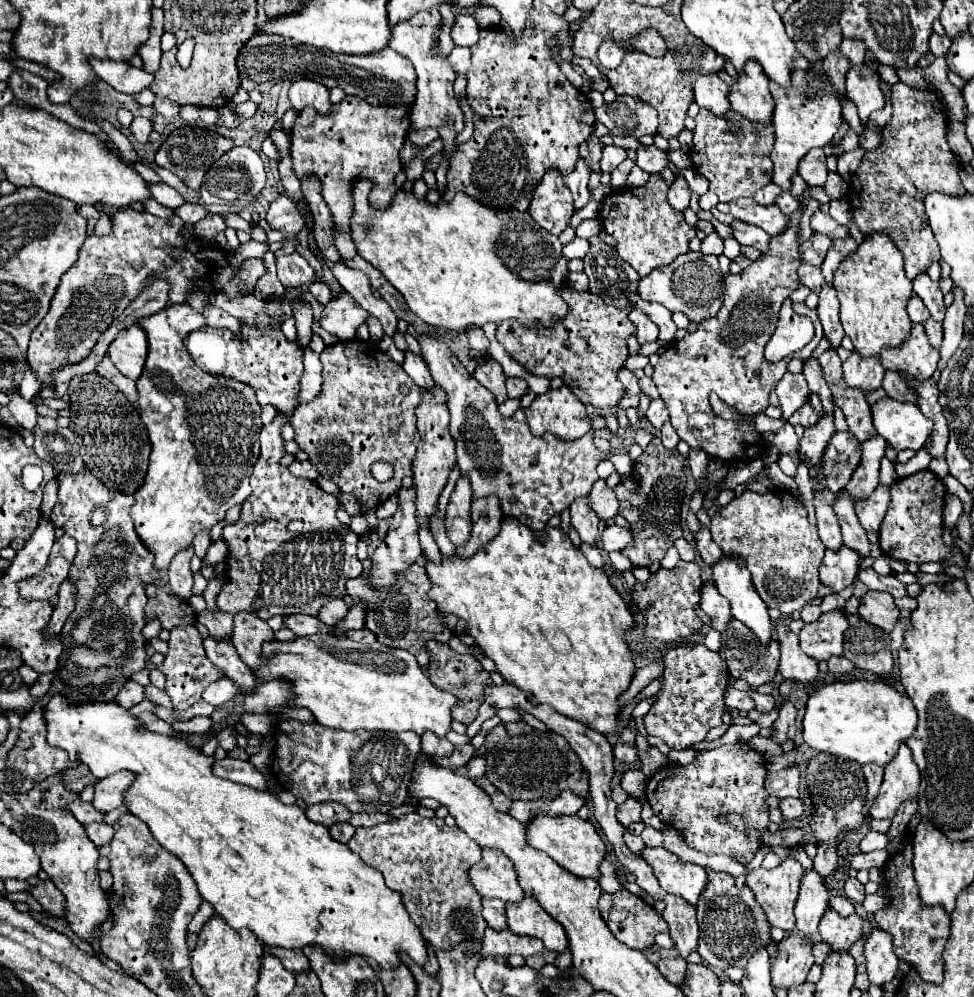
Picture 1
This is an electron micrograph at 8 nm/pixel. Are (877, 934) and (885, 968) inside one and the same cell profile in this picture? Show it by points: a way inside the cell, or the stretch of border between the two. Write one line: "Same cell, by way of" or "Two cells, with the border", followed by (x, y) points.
Same cell, by way of (890, 963)

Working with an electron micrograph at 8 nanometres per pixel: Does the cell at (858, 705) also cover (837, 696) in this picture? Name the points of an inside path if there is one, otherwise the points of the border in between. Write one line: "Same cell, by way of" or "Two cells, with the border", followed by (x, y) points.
Same cell, by way of (859, 703)

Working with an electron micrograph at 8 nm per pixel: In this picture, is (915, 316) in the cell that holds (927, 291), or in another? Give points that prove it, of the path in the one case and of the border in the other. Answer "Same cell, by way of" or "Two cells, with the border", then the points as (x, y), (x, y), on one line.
Two cells, with the border (913, 294), (918, 295), (918, 297), (922, 299), (924, 305), (926, 305), (926, 307), (928, 308), (928, 311), (930, 312), (931, 316)

